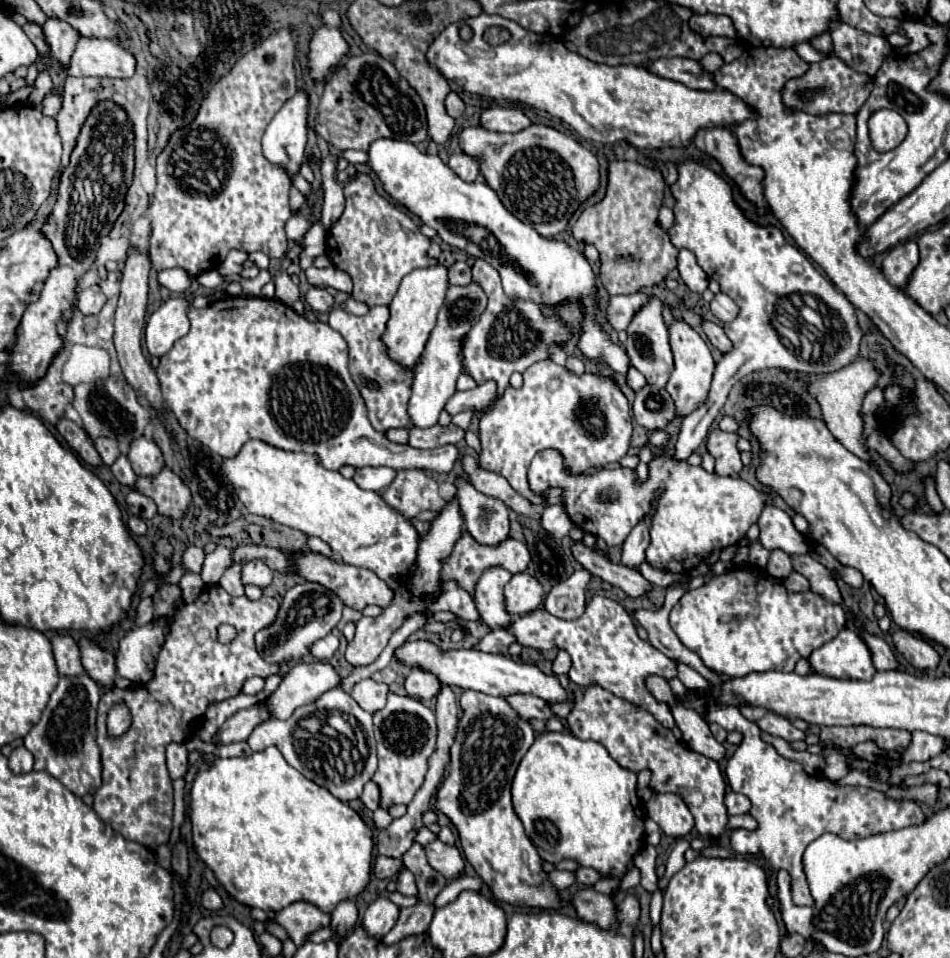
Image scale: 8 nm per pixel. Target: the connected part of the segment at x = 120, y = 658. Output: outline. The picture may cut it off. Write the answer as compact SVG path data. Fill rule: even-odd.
M148 623L134 627L122 641L116 653L116 671L132 683L144 683L154 673L156 655L164 643L166 623Z

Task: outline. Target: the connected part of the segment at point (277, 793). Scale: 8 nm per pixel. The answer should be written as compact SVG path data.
M274 745L266 747L264 751L252 753L248 757L230 757L230 759L216 757L214 761L204 763L196 771L196 777L194 777L194 783L192 783L190 821L192 821L192 845L194 845L194 851L208 865L208 869L212 869L212 873L216 875L220 885L242 905L280 911L280 909L288 907L290 903L308 901L308 903L316 905L316 907L320 907L322 911L332 913L332 909L342 899L354 899L360 891L364 891L364 887L370 881L370 863L372 863L374 843L372 843L372 831L368 829L368 825L362 821L362 817L354 809L350 809L348 803L342 803L340 799L332 797L332 793L328 793L324 787L316 785L314 781L310 781L302 773L298 773L294 767L290 767L286 763L286 759L282 757L282 753L278 751L278 747L274 747Z

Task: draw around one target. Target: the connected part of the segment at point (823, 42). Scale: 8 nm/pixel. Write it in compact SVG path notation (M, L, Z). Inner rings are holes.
M824 33L824 37L812 39L810 45L814 45L814 47L816 47L820 53L824 53L824 55L830 55L830 53L832 53L832 39L830 39L828 33Z

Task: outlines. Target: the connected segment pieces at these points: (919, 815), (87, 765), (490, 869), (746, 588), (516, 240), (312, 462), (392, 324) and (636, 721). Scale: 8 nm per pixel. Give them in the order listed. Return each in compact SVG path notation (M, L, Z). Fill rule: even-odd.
M714 699L714 703L706 707L706 721L722 725L726 731L740 731L746 735L736 753L728 759L726 779L732 791L752 801L750 815L756 817L760 827L756 831L736 829L730 837L732 851L738 855L760 855L774 871L786 869L792 875L792 901L796 905L812 905L802 857L806 847L820 835L836 833L842 839L862 839L920 825L926 819L920 805L912 801L892 801L884 797L884 793L866 787L836 787L824 775L810 777L800 763L780 757L772 745L764 743L758 725L748 721L734 705Z
M86 673L76 675L76 677L60 677L58 687L50 695L48 705L42 711L40 721L30 729L30 733L24 737L24 745L28 751L34 755L34 769L36 771L46 771L48 775L56 777L68 791L76 793L82 797L84 793L94 793L100 785L100 749L96 745L96 707L100 701L100 685L92 681Z
M464 691L460 707L462 717L454 745L450 747L448 775L436 793L436 811L444 813L454 823L464 857L478 877L494 891L496 899L512 905L556 909L562 905L558 891L542 871L540 855L526 837L524 825L514 813L510 795L514 773L526 751L532 747L536 731L504 697Z
M752 565L734 567L728 575L712 577L708 585L700 589L688 591L670 611L670 625L680 641L700 655L706 667L726 677L746 677L750 673L766 673L766 671L794 671L796 663L808 657L814 649L822 647L830 639L834 639L842 627L846 625L846 613L840 605L828 603L824 597L806 591L806 593L788 593L782 581L764 575L760 569Z
M380 139L372 143L372 149L368 151L368 165L378 173L380 181L384 183L384 189L404 207L408 207L412 213L416 213L428 227L436 229L438 235L452 247L464 249L468 255L476 257L476 259L484 259L486 263L490 263L502 277L502 285L504 285L504 293L512 299L524 299L524 301L534 301L538 305L550 305L556 307L564 301L570 303L582 303L582 319L580 319L580 337L578 337L578 349L584 357L588 359L596 359L606 363L614 373L618 375L626 375L630 361L626 351L616 345L610 335L602 329L602 325L594 319L596 317L596 277L594 271L588 263L588 259L584 257L584 253L580 253L578 249L570 247L566 241L558 241L558 239L548 239L542 237L534 231L534 227L522 223L518 217L514 217L498 199L496 191L484 183L484 181L472 181L466 183L462 181L448 165L442 163L442 159L438 155L428 155L428 153L420 153L412 143L406 141L392 141L392 139Z
M248 441L234 459L224 459L224 473L250 513L268 517L306 535L320 537L330 545L334 553L340 553L340 559L344 563L374 571L390 589L404 587L408 569L416 561L420 535L412 521L390 507L376 491L364 491L352 479L344 479L338 471L324 469L316 461L316 457L308 457L306 453L282 451L262 441Z
M442 263L424 267L424 269L414 269L408 277L404 277L396 297L390 303L390 321L388 321L388 329L384 333L384 343L394 361L408 365L408 367L412 367L416 363L416 359L424 351L424 345L426 345L432 329L436 327L436 317L438 317L440 307L444 305L448 287L450 287L448 267Z
M590 685L584 691L582 699L574 703L566 721L570 725L570 731L578 739L584 741L592 739L604 745L618 765L634 773L650 769L652 771L650 789L658 793L668 791L678 793L692 811L700 835L720 837L722 833L726 833L728 825L728 809L724 803L726 781L720 765L700 753L686 749L686 745L682 745L672 735L672 731L662 727L646 709L612 695L608 689L600 685Z

